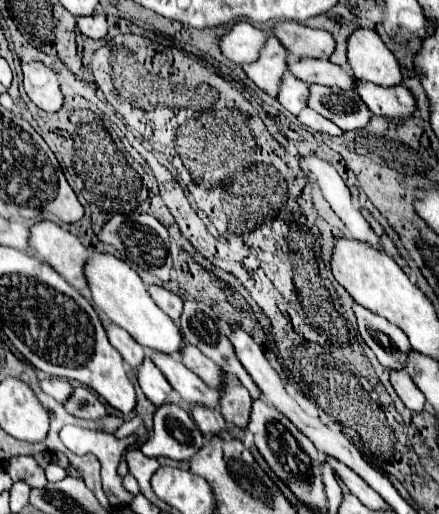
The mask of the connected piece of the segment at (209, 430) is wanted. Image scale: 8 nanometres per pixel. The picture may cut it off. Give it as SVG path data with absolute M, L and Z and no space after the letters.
M191 405L191 415L193 415L193 419L203 435L219 435L221 431L227 429L225 419L219 415L219 409Z

